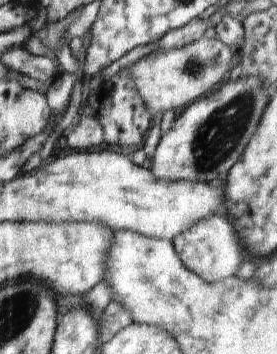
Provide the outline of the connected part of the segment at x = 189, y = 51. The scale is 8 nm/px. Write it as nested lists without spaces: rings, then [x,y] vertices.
[[[203,36],[186,47],[170,50],[168,53],[157,55],[149,60],[139,59],[134,65],[126,69],[127,79],[136,86],[141,98],[152,110],[152,116],[157,113],[163,114],[165,111],[175,110],[179,106],[183,108],[183,106],[190,105],[224,82],[229,74],[231,54],[230,48],[219,39]]]

